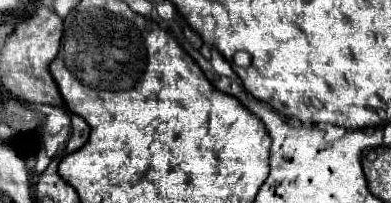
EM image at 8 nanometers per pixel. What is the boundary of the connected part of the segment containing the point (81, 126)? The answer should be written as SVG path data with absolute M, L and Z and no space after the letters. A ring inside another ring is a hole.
M71 115L71 117L73 117L73 135L67 141L65 153L71 153L71 151L79 149L87 141L87 137L89 137L89 125L79 115Z

